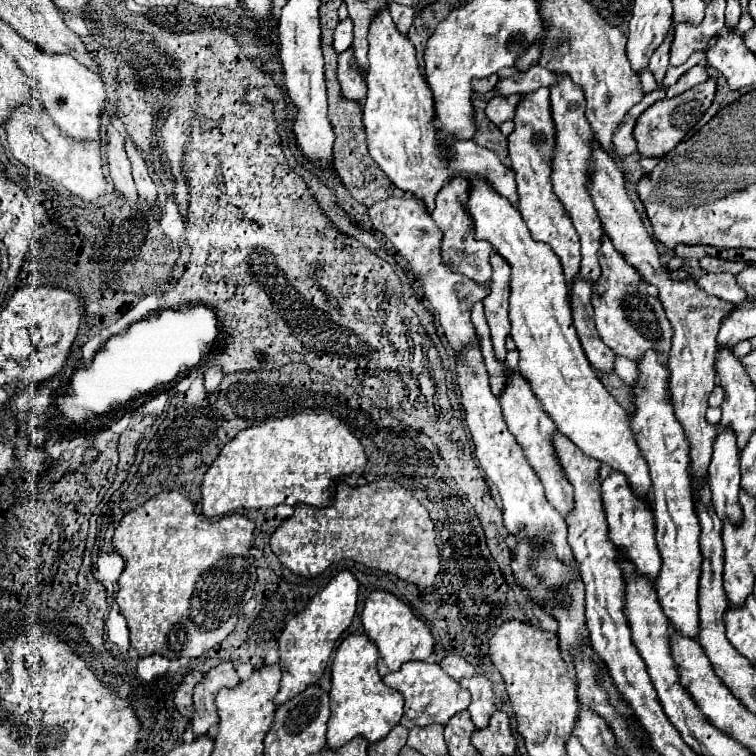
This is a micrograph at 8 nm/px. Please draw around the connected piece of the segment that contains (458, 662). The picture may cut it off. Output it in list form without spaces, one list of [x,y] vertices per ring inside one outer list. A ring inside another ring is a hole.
[[[449,654],[449,656],[445,656],[441,662],[439,662],[439,666],[453,678],[453,680],[463,680],[463,678],[471,678],[471,676],[475,676],[475,668],[465,660],[465,658],[461,658],[459,654]]]

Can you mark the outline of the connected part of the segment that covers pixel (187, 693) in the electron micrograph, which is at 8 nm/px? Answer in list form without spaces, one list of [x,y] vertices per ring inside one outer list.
[[[187,674],[185,676],[185,680],[183,680],[183,684],[177,688],[177,692],[175,692],[175,706],[177,706],[177,710],[183,714],[183,716],[187,716],[187,718],[191,718],[191,714],[193,714],[193,700],[191,700],[191,696],[193,696],[193,688],[197,686],[197,678],[193,676],[193,674]]]

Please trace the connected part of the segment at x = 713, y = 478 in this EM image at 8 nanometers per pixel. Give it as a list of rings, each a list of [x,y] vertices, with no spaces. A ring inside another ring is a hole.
[[[719,430],[713,458],[709,464],[709,488],[711,502],[721,520],[731,520],[739,524],[743,520],[743,510],[739,504],[739,450],[735,446],[735,436],[727,430]]]

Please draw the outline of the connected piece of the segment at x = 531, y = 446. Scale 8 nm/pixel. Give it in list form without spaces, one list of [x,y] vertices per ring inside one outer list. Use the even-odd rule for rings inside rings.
[[[519,374],[509,376],[509,382],[499,402],[503,408],[503,418],[507,422],[507,428],[511,430],[511,434],[515,434],[517,442],[523,446],[527,460],[531,462],[533,470],[539,474],[547,490],[547,500],[551,502],[551,506],[555,506],[555,510],[559,510],[559,514],[567,514],[567,506],[571,506],[571,484],[567,482],[567,478],[563,478],[563,470],[559,470],[559,462],[555,458],[555,448],[551,446],[551,434],[553,430],[557,430],[555,422],[551,422],[551,418],[547,418],[547,414],[539,410],[539,402],[535,402],[531,386],[527,386],[527,382],[519,378]]]

